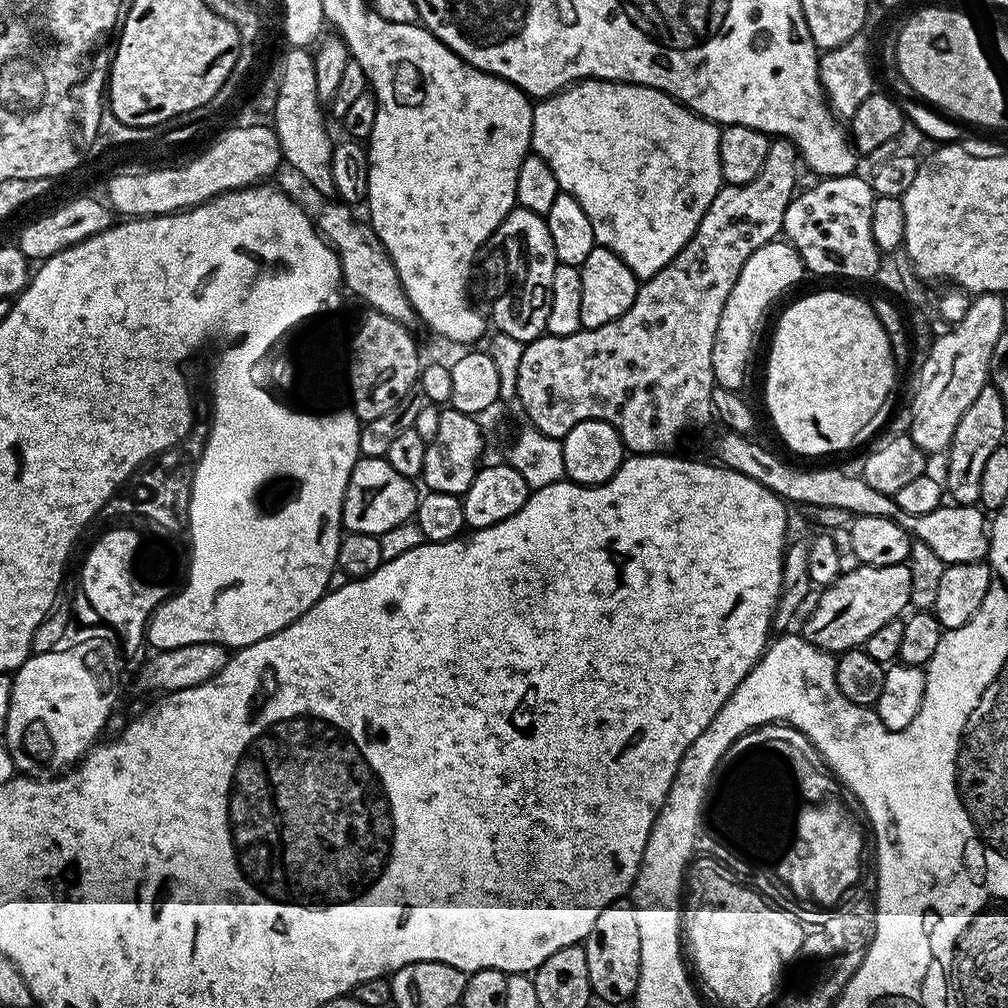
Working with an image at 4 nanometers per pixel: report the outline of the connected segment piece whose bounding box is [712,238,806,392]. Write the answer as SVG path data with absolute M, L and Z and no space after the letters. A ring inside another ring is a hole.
M783 238L771 240L766 246L754 250L750 258L746 258L746 266L742 266L738 282L734 282L730 298L726 298L726 306L722 306L722 318L718 318L718 334L714 334L712 365L719 387L735 392L743 389L743 384L748 380L748 363L752 360L756 331L760 328L764 311L803 276L806 276L806 269L798 250L794 250L794 246Z

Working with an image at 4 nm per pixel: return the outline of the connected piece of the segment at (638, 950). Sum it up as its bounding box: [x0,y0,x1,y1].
[582,902,642,1004]

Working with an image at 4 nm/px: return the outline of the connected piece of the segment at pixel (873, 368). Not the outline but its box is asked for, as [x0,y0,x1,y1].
[764,292,898,456]

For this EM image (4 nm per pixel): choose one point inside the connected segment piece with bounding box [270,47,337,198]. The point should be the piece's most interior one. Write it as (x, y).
(297, 118)

